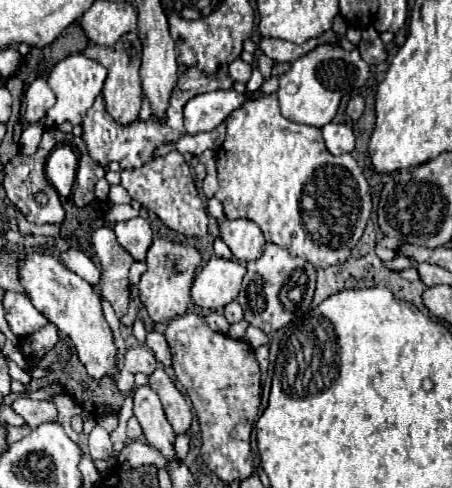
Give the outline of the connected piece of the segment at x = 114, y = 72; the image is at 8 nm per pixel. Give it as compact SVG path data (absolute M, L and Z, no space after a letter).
M125 34L120 40L117 40L113 46L87 46L81 54L87 58L97 60L103 64L109 74L103 86L103 100L107 106L107 112L119 122L119 124L129 124L137 118L143 90L141 90L141 78L139 78L139 68L141 68L141 40L137 34Z

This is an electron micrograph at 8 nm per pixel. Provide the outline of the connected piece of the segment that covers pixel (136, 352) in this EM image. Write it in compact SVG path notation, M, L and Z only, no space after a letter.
M135 346L135 348L127 348L125 352L125 360L123 360L123 366L137 374L137 372L143 372L143 374L153 374L155 368L157 368L157 360L153 356L151 350L147 350L145 346Z

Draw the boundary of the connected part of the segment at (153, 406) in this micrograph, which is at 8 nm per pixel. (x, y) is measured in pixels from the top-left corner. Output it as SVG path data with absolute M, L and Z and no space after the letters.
M139 386L135 390L135 418L139 420L141 428L145 430L147 442L157 448L161 454L165 454L169 460L173 460L173 442L175 442L175 432L161 408L161 400L157 392L149 386Z

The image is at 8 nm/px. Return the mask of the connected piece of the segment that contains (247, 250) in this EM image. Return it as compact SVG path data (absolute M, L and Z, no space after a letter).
M225 218L219 224L219 230L221 230L221 240L229 246L229 250L239 262L251 262L261 256L265 238L255 222L247 218L237 218L237 220Z

